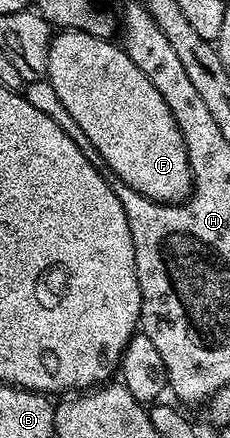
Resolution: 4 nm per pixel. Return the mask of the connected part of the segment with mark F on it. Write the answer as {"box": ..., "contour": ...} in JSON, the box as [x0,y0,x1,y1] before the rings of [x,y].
{"box":[46,31,193,204],"contour":[[[58,31],[49,43],[48,70],[46,77],[59,102],[67,114],[79,122],[79,130],[99,150],[103,162],[115,170],[127,186],[136,193],[143,194],[148,200],[159,204],[181,203],[192,192],[193,175],[191,173],[188,150],[185,139],[179,130],[177,117],[171,114],[163,94],[150,82],[147,74],[139,70],[136,59],[126,54],[124,47],[113,45],[112,39],[100,40],[85,31]]]}

